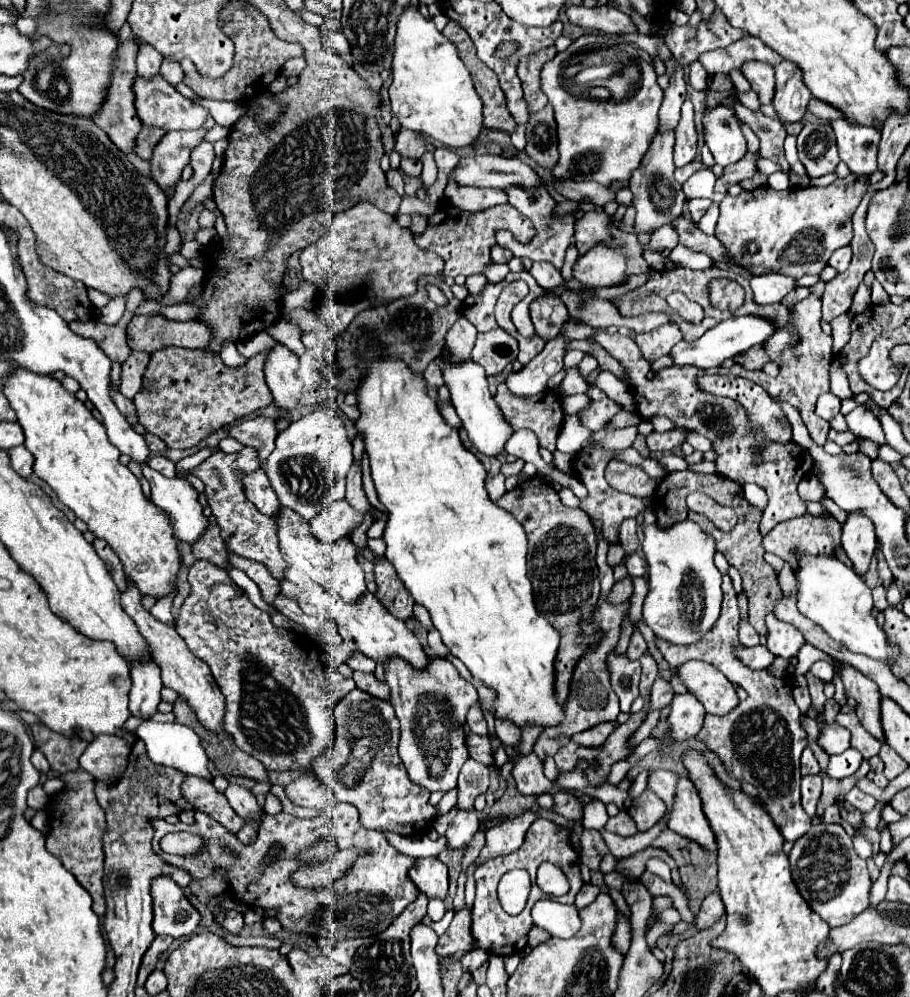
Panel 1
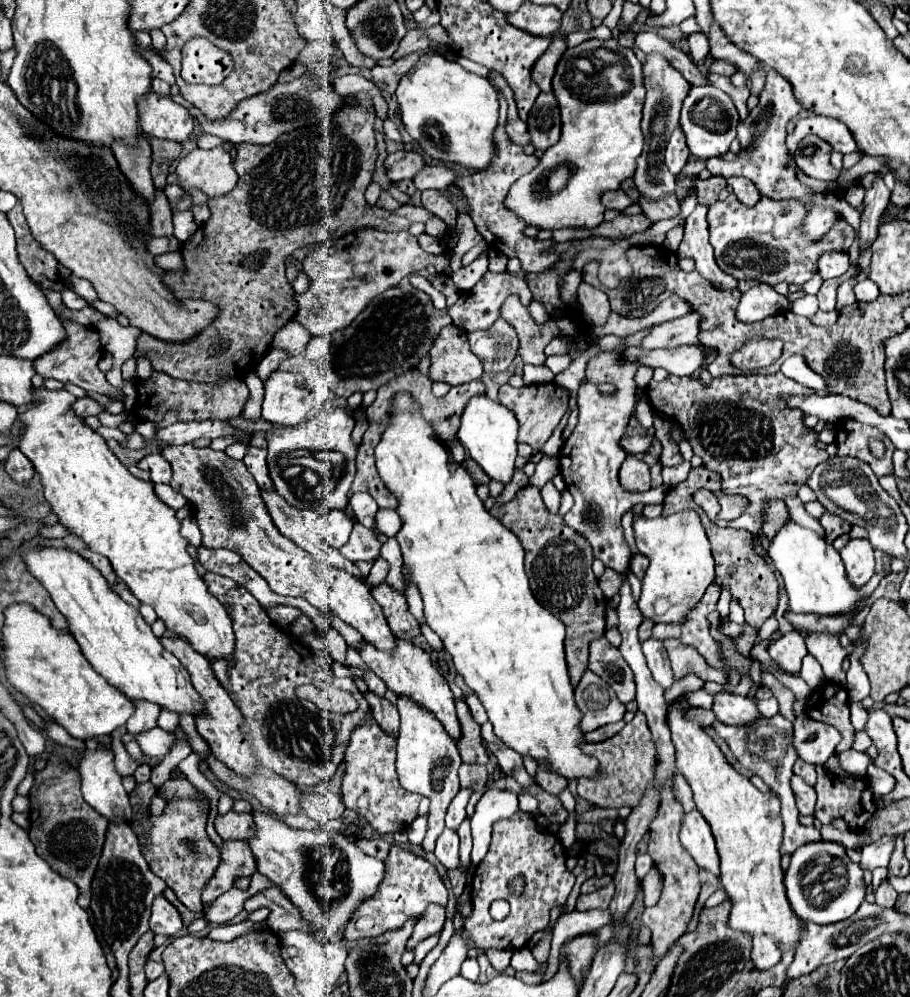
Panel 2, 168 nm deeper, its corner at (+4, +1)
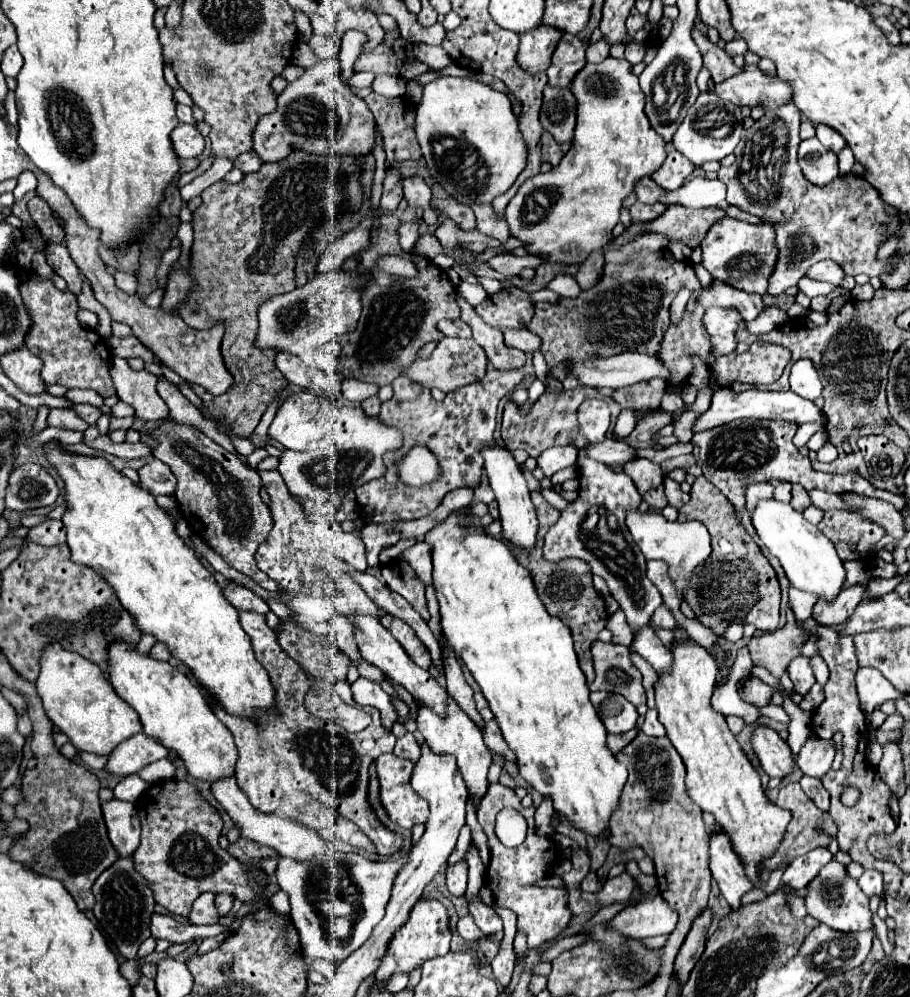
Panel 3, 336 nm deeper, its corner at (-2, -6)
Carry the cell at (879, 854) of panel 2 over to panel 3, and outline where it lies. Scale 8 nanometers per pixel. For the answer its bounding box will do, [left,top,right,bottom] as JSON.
[858,871,882,897]

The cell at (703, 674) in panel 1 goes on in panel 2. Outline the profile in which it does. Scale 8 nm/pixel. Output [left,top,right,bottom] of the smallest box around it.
[712,690,760,726]

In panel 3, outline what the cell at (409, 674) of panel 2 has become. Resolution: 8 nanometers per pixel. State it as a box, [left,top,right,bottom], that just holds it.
[418,699,492,809]

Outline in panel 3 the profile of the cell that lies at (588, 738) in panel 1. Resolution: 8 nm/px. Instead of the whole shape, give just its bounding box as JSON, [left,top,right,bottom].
[608,729,638,753]

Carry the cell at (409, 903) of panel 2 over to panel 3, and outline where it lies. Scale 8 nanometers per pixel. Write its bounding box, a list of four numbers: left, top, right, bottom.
[376,899,450,981]

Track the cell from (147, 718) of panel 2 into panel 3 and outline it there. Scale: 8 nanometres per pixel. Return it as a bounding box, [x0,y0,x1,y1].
[104,733,168,777]

